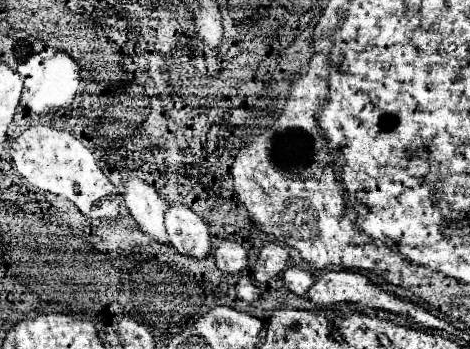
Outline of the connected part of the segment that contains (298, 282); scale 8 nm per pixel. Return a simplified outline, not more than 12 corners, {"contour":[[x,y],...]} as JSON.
{"contour":[[295,265],[285,269],[283,283],[293,293],[305,295],[315,283],[311,271]]}

